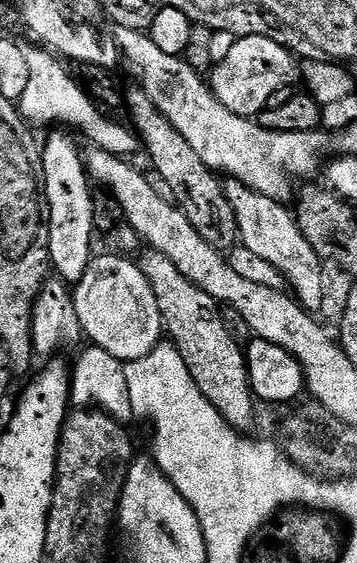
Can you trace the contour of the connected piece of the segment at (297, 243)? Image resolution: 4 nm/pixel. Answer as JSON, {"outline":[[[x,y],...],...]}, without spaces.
{"outline":[[[237,179],[225,180],[224,193],[236,213],[241,246],[252,249],[252,253],[256,253],[263,261],[268,261],[273,268],[280,269],[294,298],[307,311],[318,313],[326,299],[326,275],[322,272],[324,261],[316,253],[316,249],[308,245],[308,237],[304,237],[295,212],[291,208],[289,211],[285,202],[264,197],[259,191],[245,187]]]}

